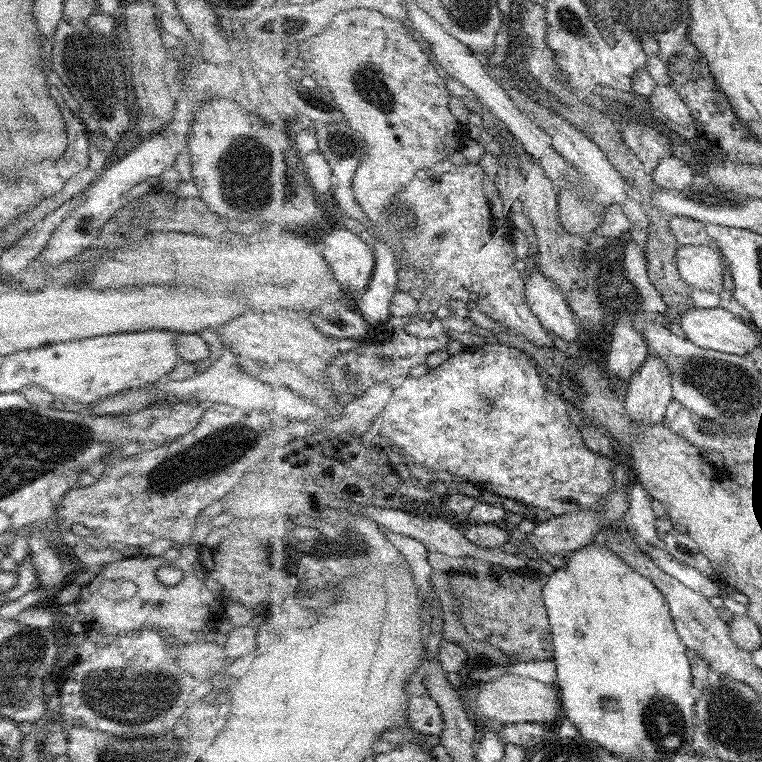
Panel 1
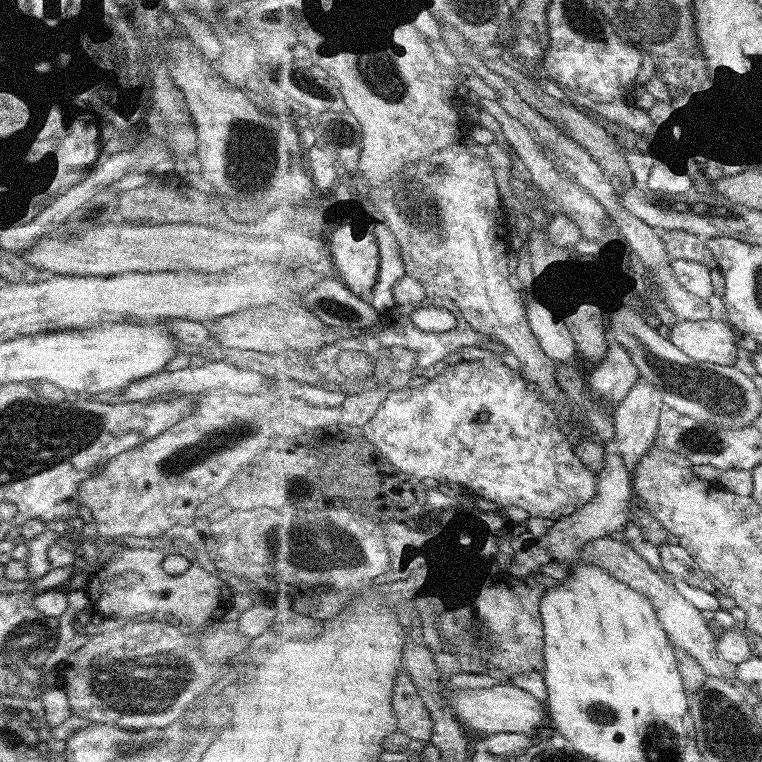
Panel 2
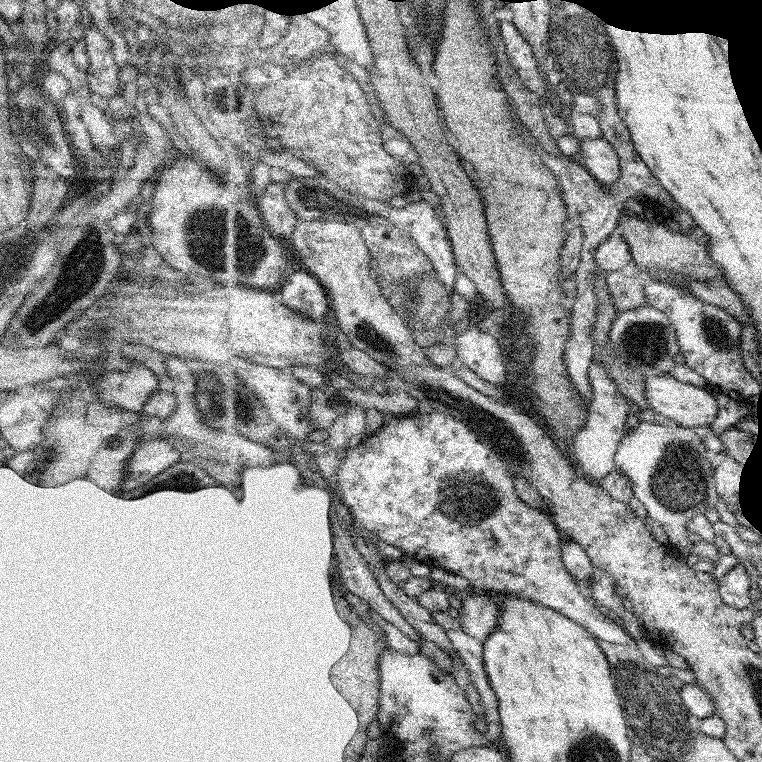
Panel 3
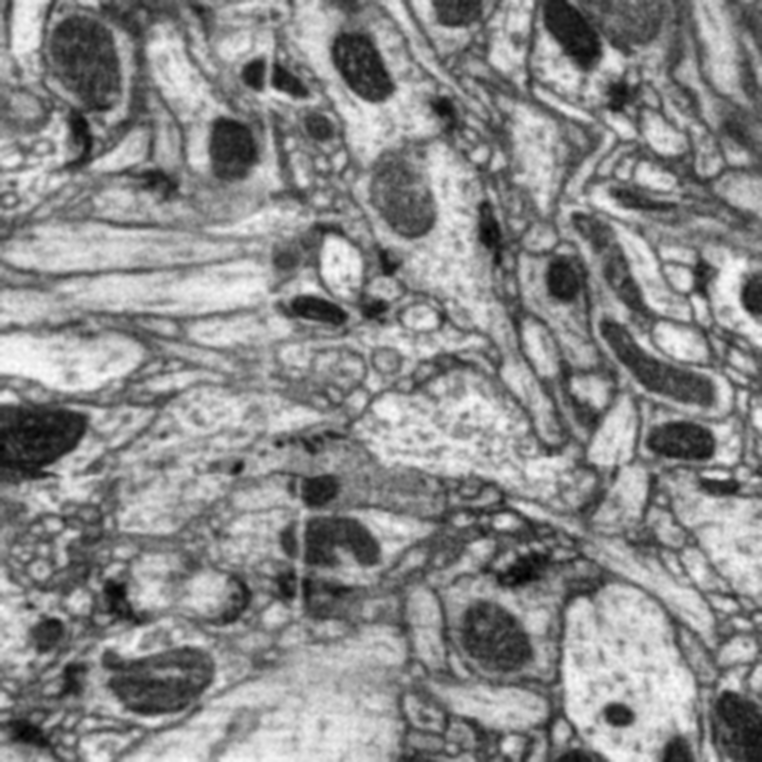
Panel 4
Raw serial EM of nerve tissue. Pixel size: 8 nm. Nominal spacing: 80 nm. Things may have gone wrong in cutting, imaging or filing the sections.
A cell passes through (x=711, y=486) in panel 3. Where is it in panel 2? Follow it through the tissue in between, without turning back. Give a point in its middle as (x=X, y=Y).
(x=708, y=392)

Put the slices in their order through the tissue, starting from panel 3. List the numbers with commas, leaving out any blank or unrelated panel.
3, 1, 2, 4

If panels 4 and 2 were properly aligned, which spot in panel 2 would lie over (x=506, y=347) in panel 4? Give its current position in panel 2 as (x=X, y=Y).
(x=523, y=347)

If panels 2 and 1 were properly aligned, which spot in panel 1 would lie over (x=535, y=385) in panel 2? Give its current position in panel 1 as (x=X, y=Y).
(x=541, y=374)

